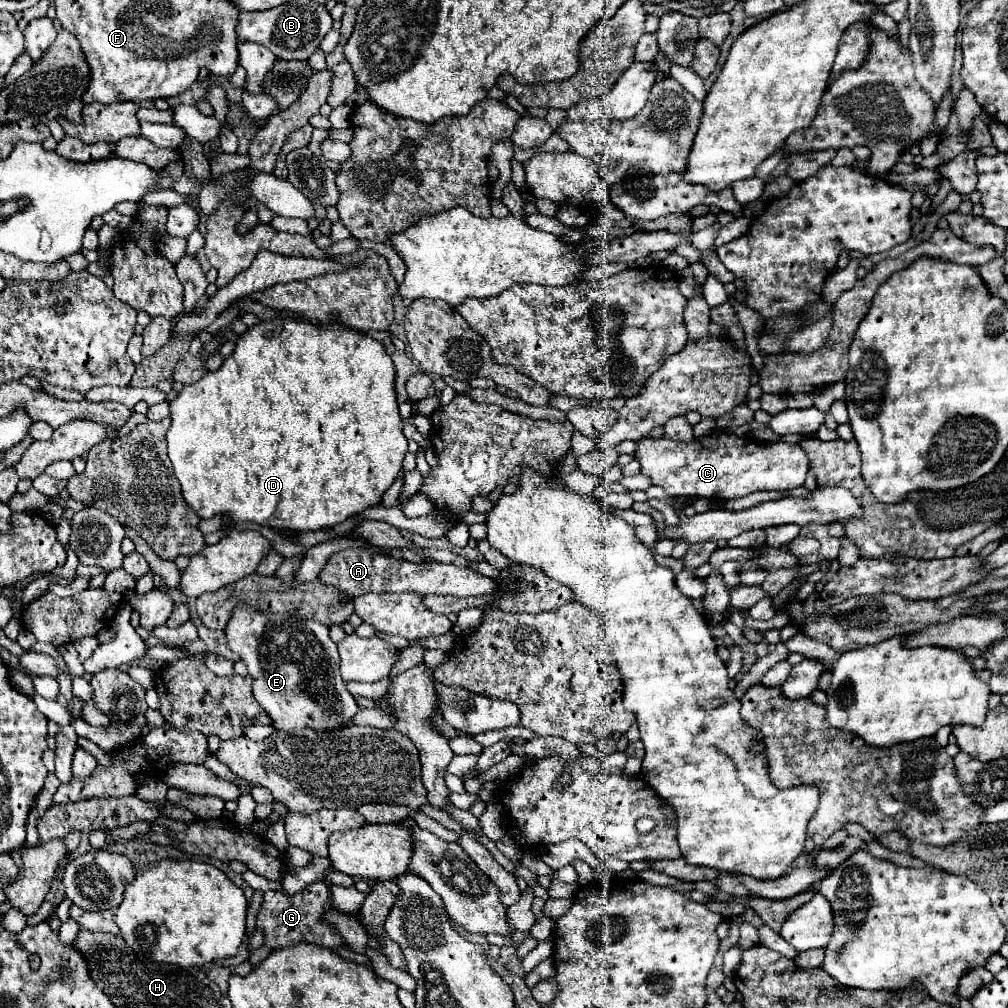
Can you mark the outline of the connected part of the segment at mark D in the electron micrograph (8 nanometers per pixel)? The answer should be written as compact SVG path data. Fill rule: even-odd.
M277 315L271 321L261 321L249 327L247 333L237 339L233 353L223 359L223 365L217 371L207 371L199 381L185 385L171 401L173 423L167 431L167 447L175 477L181 483L183 499L201 519L225 513L233 523L253 521L259 525L291 531L317 531L321 527L337 525L353 513L361 513L363 509L377 505L381 501L381 495L393 485L393 481L401 473L403 457L407 453L403 421L397 409L397 391L393 391L395 373L397 371L393 371L393 361L385 353L381 341L371 339L351 327L345 327L345 323L337 323L337 319L329 319L329 323L311 323L305 317L297 315Z

